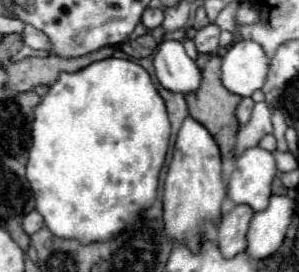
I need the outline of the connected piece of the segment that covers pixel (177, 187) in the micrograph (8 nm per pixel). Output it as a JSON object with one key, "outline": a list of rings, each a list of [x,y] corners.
{"outline":[[[187,117],[179,129],[173,159],[165,177],[163,195],[163,219],[165,231],[177,243],[185,243],[197,249],[199,237],[203,235],[205,221],[219,221],[221,203],[225,199],[225,183],[221,177],[221,153],[211,133],[193,117]]]}

